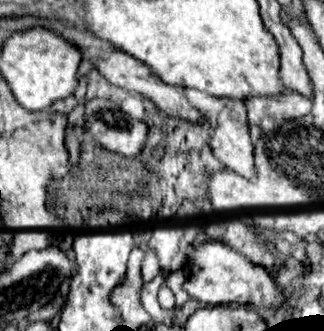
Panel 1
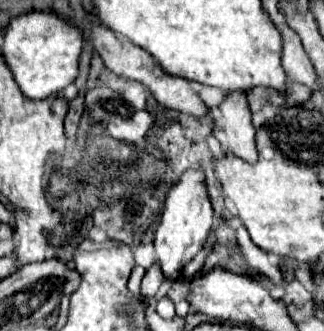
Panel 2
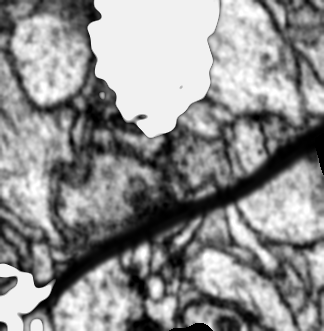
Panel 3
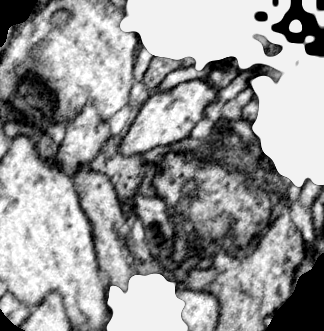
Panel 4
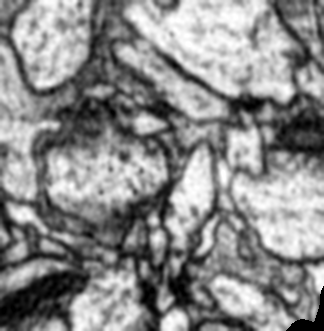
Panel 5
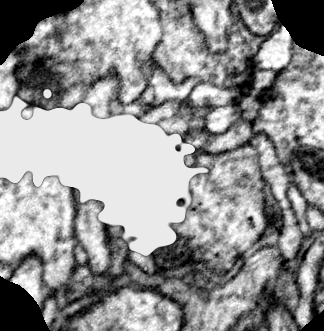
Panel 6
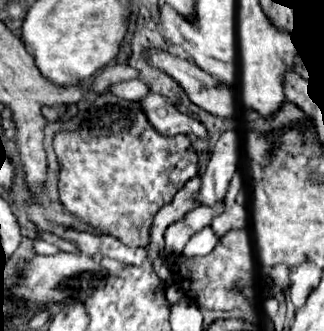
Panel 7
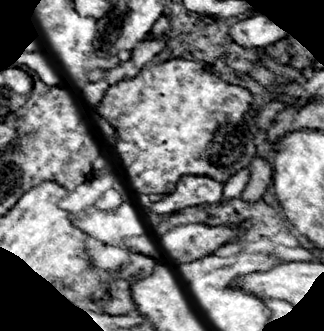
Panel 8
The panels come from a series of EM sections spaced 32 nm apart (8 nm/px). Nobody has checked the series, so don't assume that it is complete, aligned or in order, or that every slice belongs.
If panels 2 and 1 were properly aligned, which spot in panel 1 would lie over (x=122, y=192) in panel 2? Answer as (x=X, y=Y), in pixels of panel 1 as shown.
(x=122, y=211)

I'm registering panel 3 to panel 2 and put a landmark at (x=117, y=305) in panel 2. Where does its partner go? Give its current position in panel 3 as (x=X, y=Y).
(x=110, y=290)

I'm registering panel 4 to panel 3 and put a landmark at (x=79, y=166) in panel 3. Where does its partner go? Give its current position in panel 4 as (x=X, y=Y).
(x=222, y=239)

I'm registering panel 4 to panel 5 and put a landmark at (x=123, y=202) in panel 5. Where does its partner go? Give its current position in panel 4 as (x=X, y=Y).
(x=215, y=162)

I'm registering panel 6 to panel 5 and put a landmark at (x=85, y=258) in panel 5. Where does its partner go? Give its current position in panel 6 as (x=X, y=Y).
(x=282, y=165)

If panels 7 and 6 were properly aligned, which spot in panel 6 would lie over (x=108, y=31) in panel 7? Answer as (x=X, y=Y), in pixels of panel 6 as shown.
(x=108, y=308)

